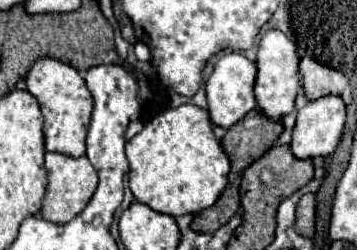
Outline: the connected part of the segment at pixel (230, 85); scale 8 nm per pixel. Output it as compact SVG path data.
M229 52L219 58L213 74L209 76L209 80L205 84L207 112L209 112L209 118L213 124L217 124L221 128L231 128L233 124L237 124L241 118L245 118L257 106L255 96L253 96L255 76L257 76L255 64L249 62L243 54Z

